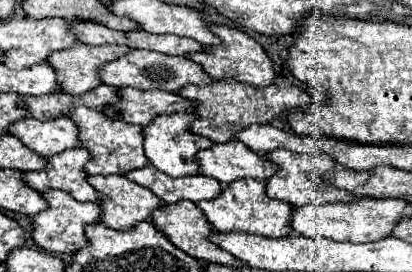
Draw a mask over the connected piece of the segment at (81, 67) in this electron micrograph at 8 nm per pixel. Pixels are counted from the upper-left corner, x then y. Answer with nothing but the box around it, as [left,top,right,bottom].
[47,44,129,90]

